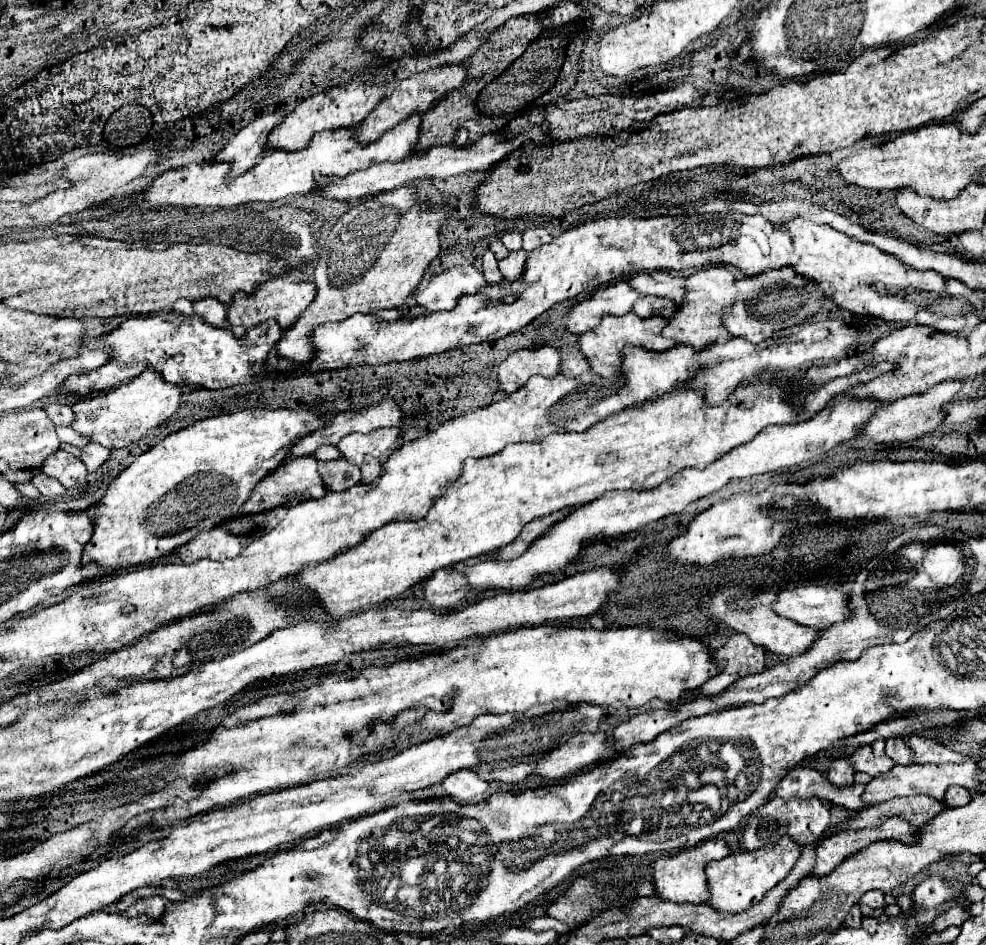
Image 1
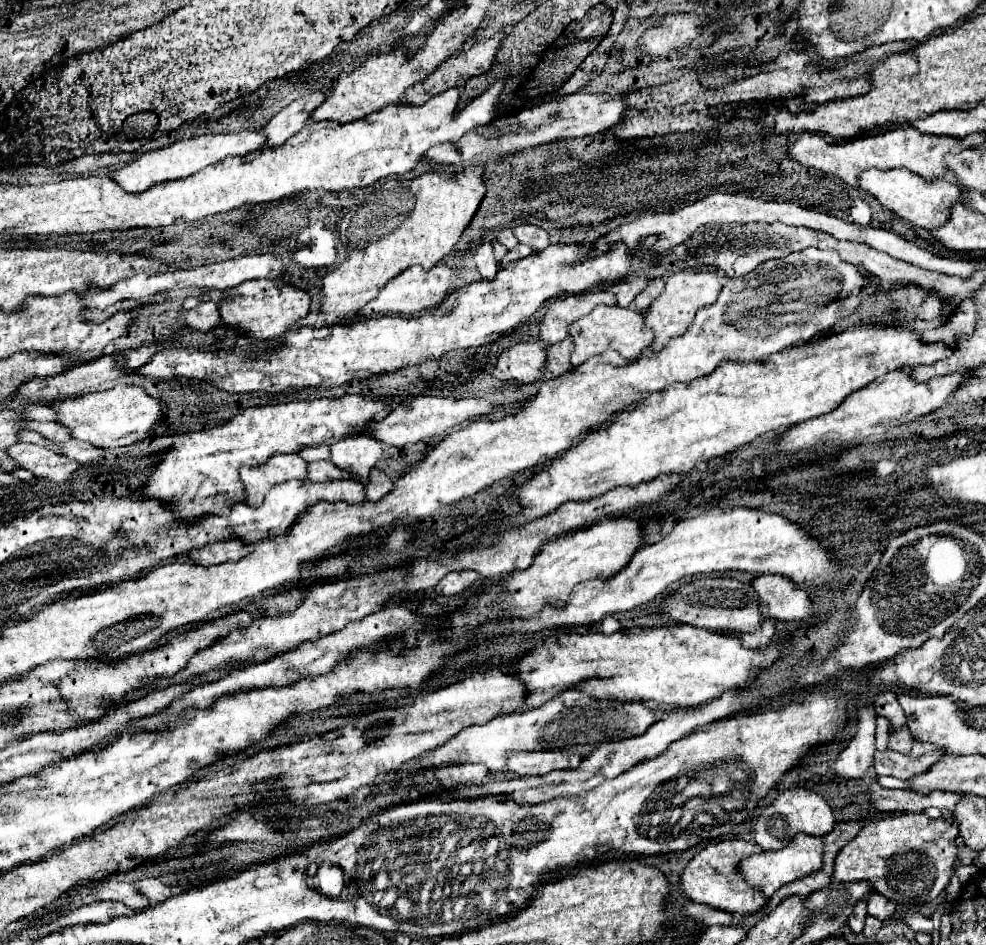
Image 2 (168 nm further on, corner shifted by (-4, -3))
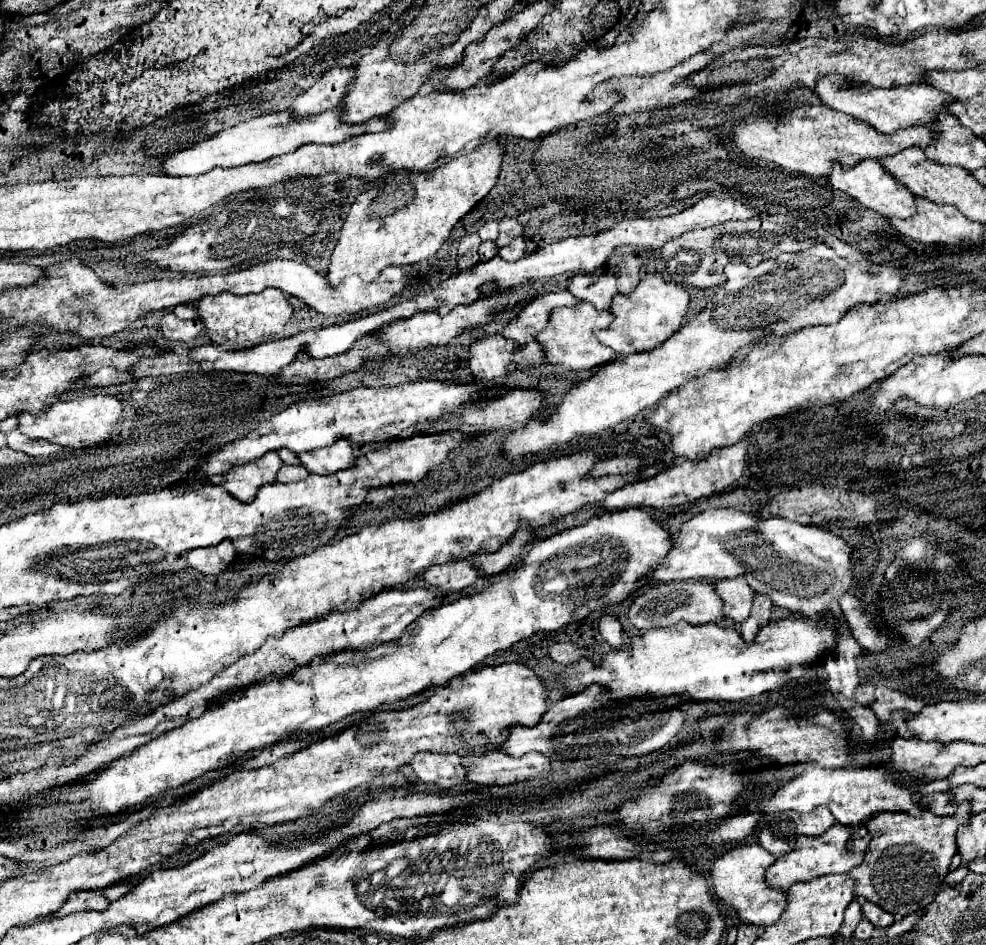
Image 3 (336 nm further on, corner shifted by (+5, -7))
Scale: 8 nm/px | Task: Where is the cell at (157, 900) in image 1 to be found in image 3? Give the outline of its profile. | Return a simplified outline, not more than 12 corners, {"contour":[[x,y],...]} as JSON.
{"contour":[[101,890],[75,892],[51,916],[77,910],[105,910],[109,900]]}

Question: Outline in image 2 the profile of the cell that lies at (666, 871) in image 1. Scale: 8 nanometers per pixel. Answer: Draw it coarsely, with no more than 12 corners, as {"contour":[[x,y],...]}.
{"contour":[[754,842],[710,844],[680,874],[692,902],[726,912],[766,904],[736,874]]}

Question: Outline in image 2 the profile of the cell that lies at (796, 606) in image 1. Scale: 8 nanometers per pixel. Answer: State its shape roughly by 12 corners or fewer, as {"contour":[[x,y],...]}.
{"contour":[[780,574],[752,582],[760,612],[784,622],[816,622],[810,594]]}

